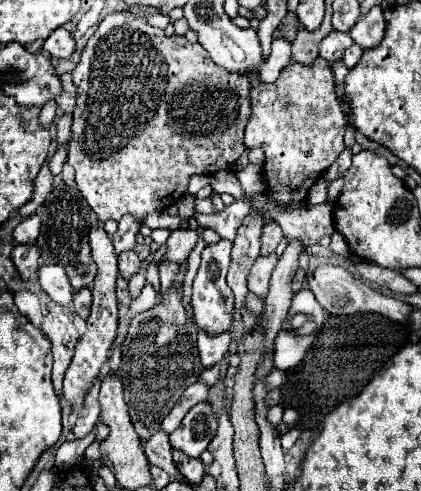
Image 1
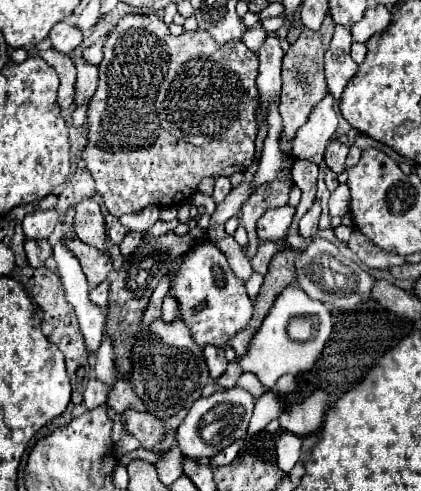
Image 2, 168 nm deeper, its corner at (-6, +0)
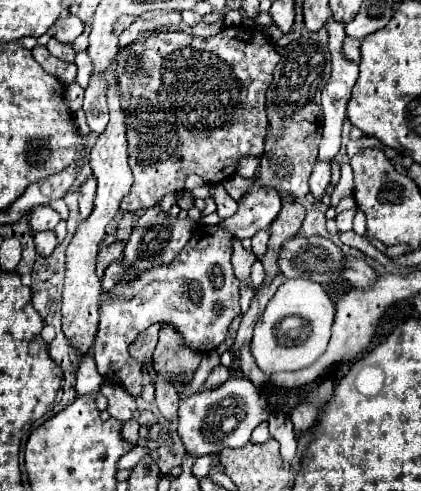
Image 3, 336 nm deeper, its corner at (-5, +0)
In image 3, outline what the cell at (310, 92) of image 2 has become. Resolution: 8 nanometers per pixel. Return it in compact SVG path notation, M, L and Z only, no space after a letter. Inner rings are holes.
M327 30L303 32L299 40L279 50L281 60L273 72L273 82L267 88L267 118L271 122L271 136L265 142L265 152L259 166L259 186L277 188L301 198L309 194L309 176L317 160L317 148L323 134L323 106L321 88L331 74L331 52L327 48Z

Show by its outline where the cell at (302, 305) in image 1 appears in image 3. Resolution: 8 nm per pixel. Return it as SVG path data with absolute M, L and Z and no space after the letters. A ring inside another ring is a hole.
M291 278L285 280L275 296L269 300L265 312L255 324L255 334L251 342L251 352L257 362L257 366L267 372L281 372L281 370L301 370L311 366L327 348L327 342L331 338L331 324L335 316L335 304L327 296L325 288L313 280L303 280L303 278ZM285 316L299 316L309 322L309 334L303 340L303 344L293 344L293 346L283 346L277 340L277 322L281 322Z

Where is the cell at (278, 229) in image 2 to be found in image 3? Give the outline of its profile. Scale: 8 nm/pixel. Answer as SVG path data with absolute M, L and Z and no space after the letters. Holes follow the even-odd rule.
M253 188L239 200L239 210L221 222L235 238L251 238L259 230L267 230L281 212L281 196L275 188Z

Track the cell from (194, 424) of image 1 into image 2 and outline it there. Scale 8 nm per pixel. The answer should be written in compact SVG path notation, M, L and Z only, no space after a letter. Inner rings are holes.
M242 388L214 392L208 398L196 400L192 404L188 416L176 430L176 442L182 450L182 454L192 460L210 458L210 456L218 454L220 450L224 450L226 446L230 446L232 442L236 442L238 438L242 438L246 434L248 422L252 418L252 410L254 410L254 398Z

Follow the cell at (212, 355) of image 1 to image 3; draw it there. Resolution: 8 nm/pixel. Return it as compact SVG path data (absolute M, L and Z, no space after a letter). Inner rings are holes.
M219 364L219 366L213 368L213 372L209 374L209 378L205 380L205 388L217 388L219 384L225 384L227 378L229 378L229 368L225 368L225 366Z

